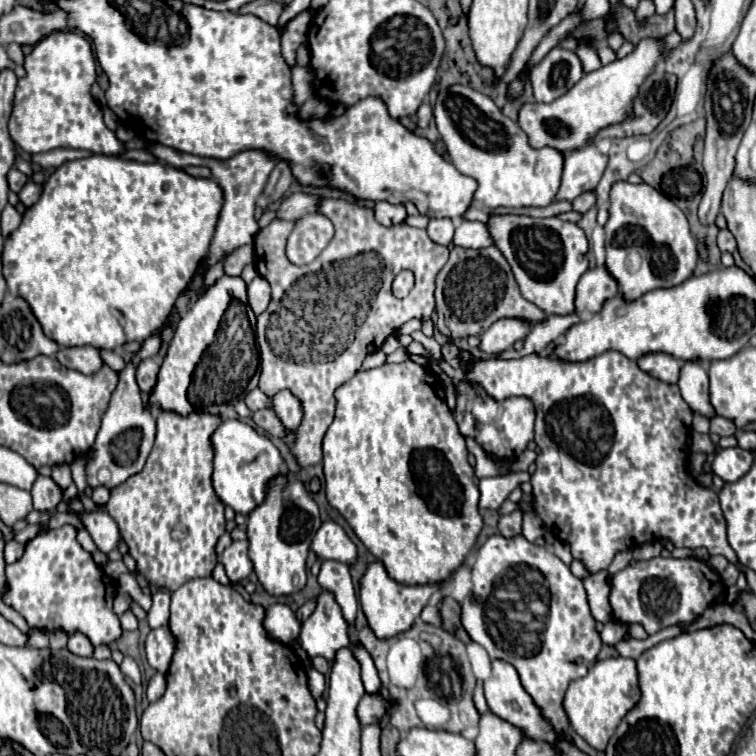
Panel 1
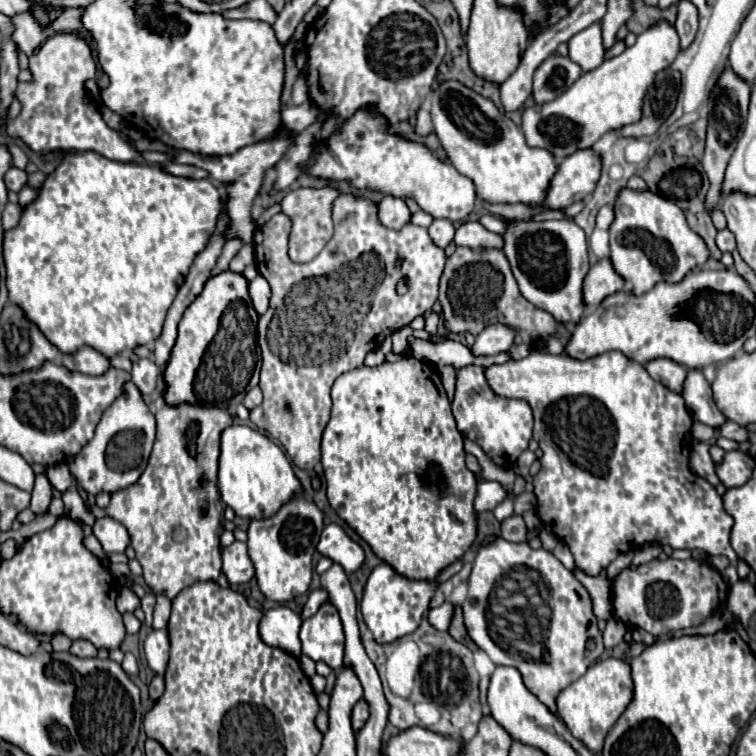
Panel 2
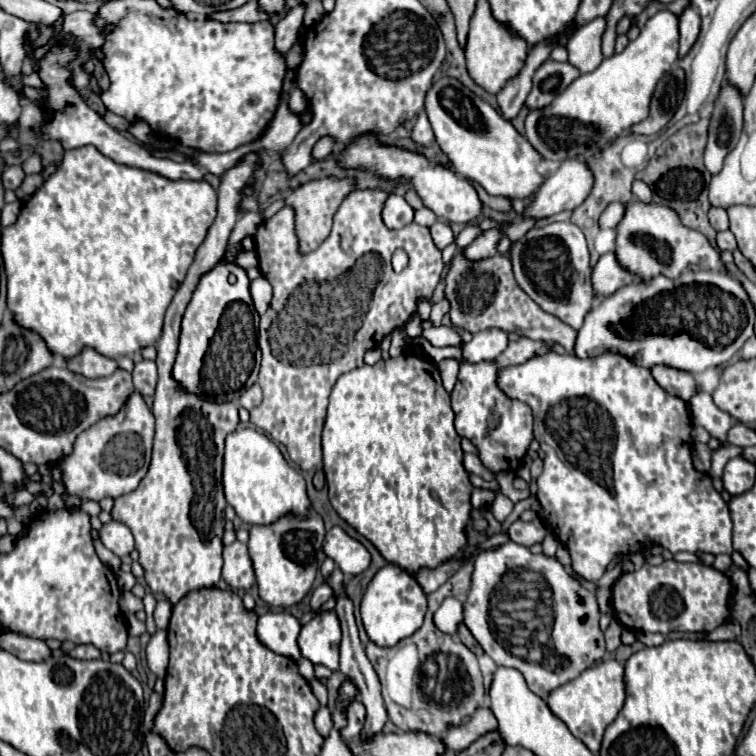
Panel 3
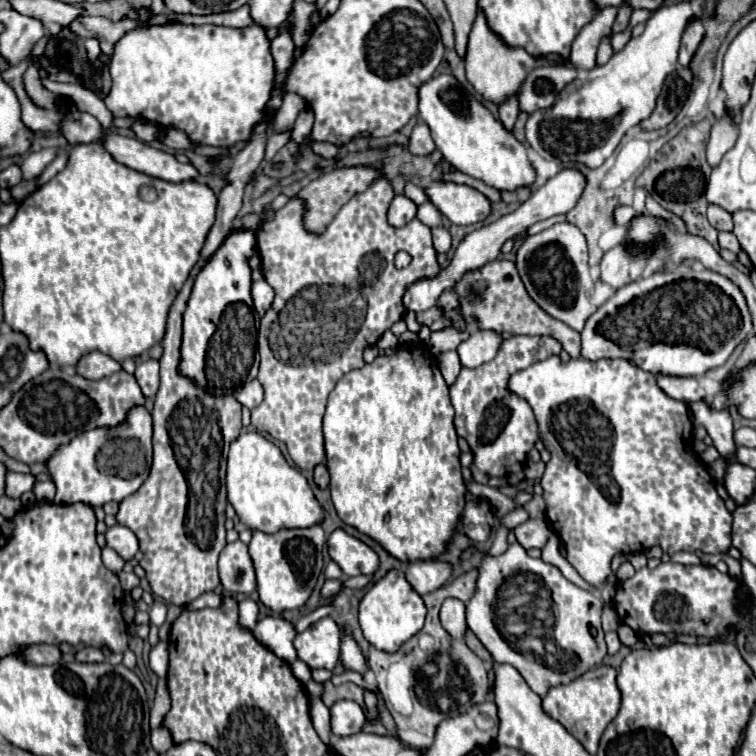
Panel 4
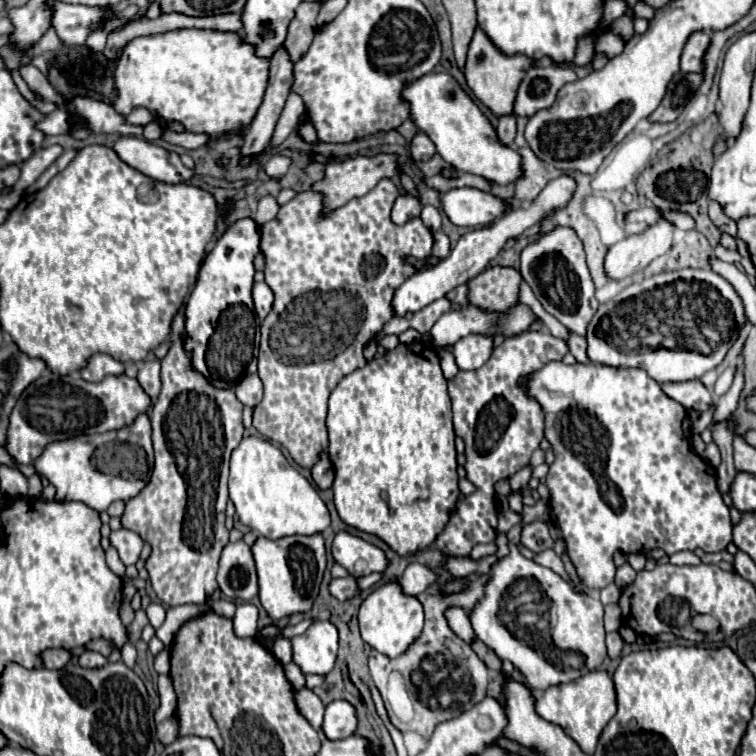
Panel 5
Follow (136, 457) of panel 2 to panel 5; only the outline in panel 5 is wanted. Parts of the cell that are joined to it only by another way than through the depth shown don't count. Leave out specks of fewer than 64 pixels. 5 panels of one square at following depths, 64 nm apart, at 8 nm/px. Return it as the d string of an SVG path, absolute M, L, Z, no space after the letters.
M140 414L132 426L96 436L74 436L68 440L46 444L44 452L34 460L36 474L56 486L56 500L78 500L102 512L112 502L134 498L152 476L152 440L150 418Z

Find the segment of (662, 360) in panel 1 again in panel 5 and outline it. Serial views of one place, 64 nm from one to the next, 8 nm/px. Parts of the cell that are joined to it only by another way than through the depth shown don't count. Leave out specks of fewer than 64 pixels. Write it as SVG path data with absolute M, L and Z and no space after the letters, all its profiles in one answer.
M700 380L662 384L662 390L666 396L670 396L688 410L694 408L698 412L704 412L712 406L712 394L706 390L706 386Z

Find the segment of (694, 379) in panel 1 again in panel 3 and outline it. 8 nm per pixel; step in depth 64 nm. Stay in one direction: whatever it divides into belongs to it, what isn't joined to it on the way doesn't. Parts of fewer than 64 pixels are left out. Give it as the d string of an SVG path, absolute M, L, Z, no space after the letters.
M698 392L690 402L690 416L692 422L698 426L704 426L712 438L720 440L720 444L726 444L726 434L728 428L732 428L732 416L728 416L728 412L722 412L720 408L716 408L716 404L712 402L712 396L708 392Z

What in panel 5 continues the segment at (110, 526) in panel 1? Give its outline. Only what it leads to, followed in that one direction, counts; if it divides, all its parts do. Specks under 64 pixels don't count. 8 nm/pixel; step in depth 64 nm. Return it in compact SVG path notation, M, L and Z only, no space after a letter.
M122 528L122 530L110 534L110 542L112 542L112 546L118 550L120 560L122 560L126 566L138 562L140 552L142 552L142 546L144 546L144 540L142 540L136 532Z

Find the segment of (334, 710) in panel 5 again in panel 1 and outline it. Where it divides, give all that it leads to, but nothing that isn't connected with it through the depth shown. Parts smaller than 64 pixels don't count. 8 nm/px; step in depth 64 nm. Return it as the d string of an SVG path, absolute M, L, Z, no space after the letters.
M366 694L360 700L360 704L358 704L358 720L360 720L360 726L374 724L374 722L382 720L386 716L386 712L388 712L390 706L394 706L394 702L388 702L380 694L376 694L376 696Z

